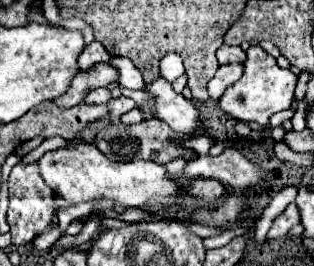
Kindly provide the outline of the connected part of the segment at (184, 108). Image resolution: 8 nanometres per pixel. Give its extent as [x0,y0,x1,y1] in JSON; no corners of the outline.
[122,75,200,135]

